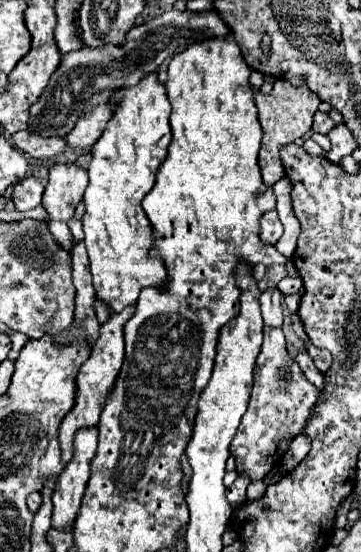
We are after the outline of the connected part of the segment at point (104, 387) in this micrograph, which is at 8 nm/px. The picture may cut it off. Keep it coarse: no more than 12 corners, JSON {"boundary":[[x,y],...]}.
{"boundary":[[112,313],[76,377],[76,401],[60,425],[62,461],[72,437],[98,423],[124,361],[124,323]]}

